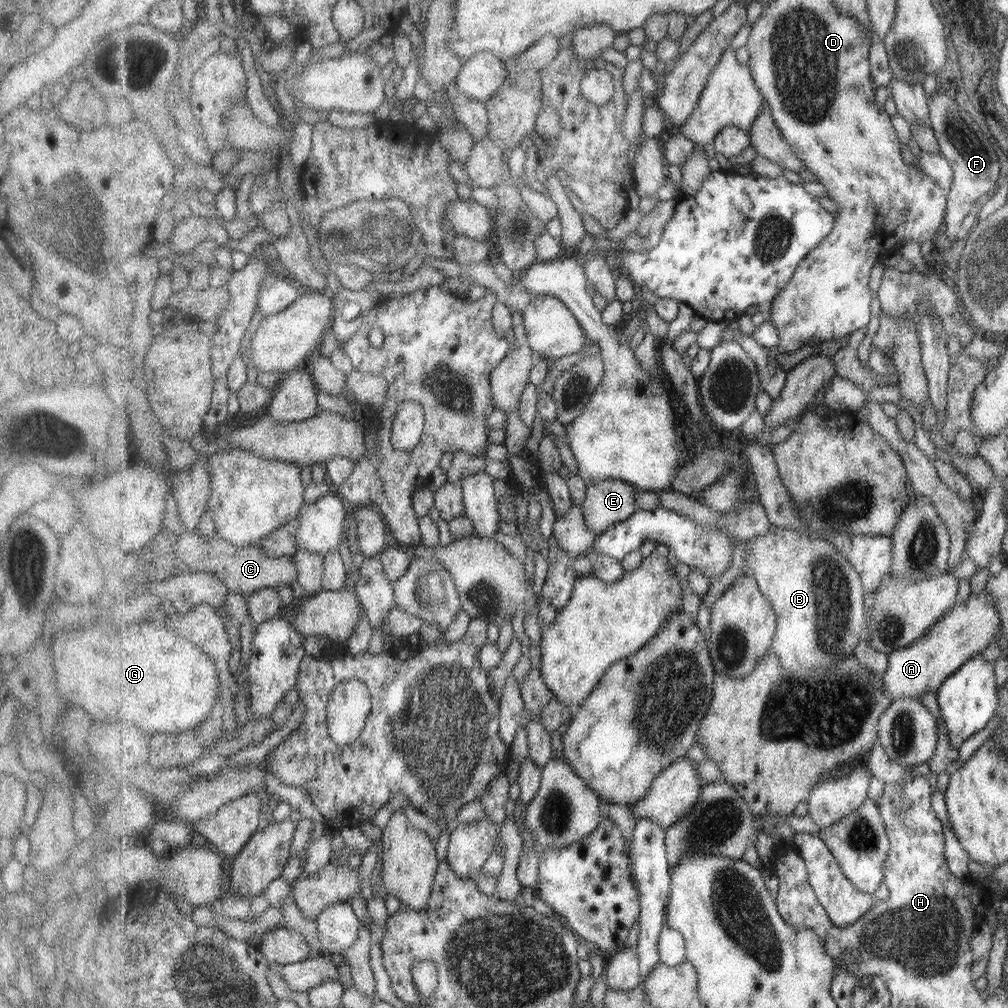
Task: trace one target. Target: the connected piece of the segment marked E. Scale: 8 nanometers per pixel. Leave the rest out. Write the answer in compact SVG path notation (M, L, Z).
M623 480L590 484L582 506L590 529L601 535L611 526L631 518L638 510L638 490Z

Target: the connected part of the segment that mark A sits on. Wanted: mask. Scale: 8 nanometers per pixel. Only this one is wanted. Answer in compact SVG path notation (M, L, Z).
M985 589L978 594L970 594L966 602L951 607L927 634L907 648L887 655L888 664L882 676L882 688L893 702L905 697L919 697L928 691L937 693L942 684L971 657L997 640L1003 623L997 607L993 605L993 598L992 593Z

